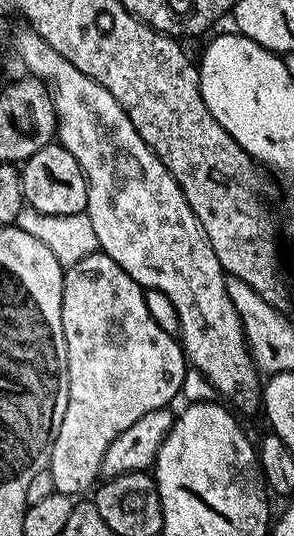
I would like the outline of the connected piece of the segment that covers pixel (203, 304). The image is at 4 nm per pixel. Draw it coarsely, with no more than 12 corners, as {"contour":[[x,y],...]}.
{"contour":[[16,34],[86,176],[100,250],[178,312],[241,415],[262,375],[182,188],[122,104]]}

